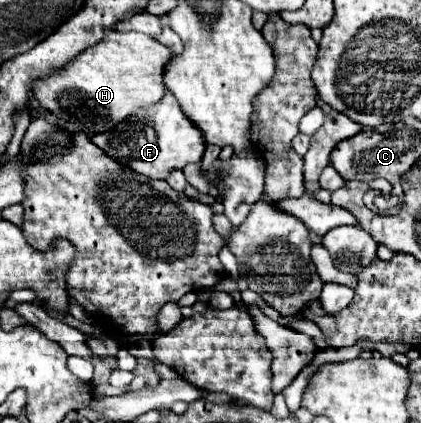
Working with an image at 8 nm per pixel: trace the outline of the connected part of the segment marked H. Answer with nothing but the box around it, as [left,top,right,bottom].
[33,28,173,136]

